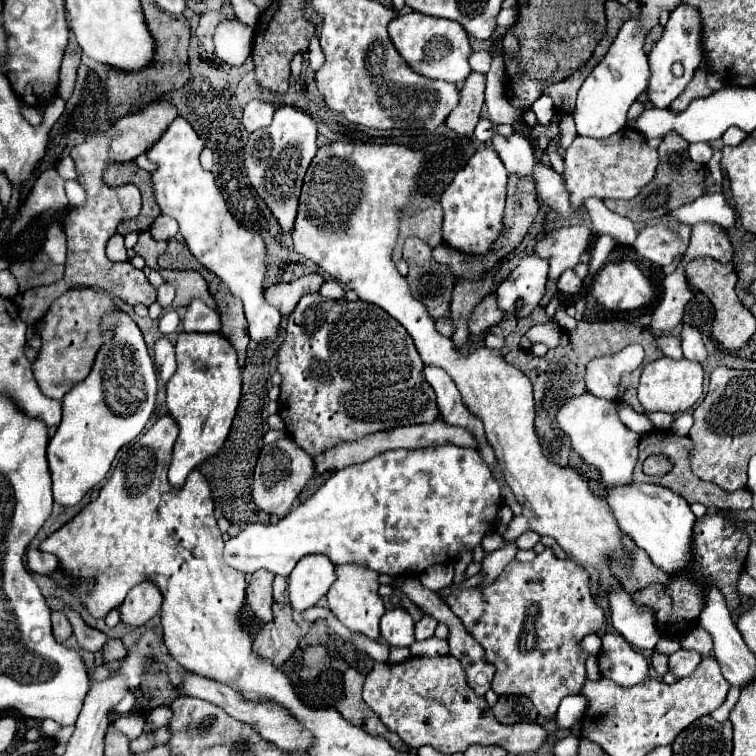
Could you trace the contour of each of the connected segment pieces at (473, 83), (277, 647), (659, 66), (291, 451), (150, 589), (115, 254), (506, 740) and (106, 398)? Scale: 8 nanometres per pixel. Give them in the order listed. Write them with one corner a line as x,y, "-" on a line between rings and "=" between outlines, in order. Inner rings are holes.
470,73
462,87
462,97
458,107
448,115
446,127
460,137
472,137
474,127
480,119
480,109
484,105
484,75
=
274,605
274,621
262,623
256,637
254,637
254,651
262,657
272,661
278,669
288,661
288,657
298,647
300,627
292,621
292,607
=
678,5
672,13
668,23
664,25
664,33
658,39
658,43
654,43
652,51
648,53
648,65
650,65
650,81
648,81
648,101
654,107
670,107
670,103
684,91
684,87
688,85
688,81
694,75
694,69
700,65
702,61
702,25
700,25
700,13
698,9
690,7
690,5
-
674,63
682,63
684,65
684,77
676,79
672,75
672,65
=
284,437
276,443
262,447
254,469
252,499
262,511
284,517
292,509
292,503
296,501
296,497
300,495
300,491
304,489
312,475
314,475
312,457
308,457
308,453
304,453
304,449
300,449
290,437
=
142,581
136,585
120,605
120,619
128,627
142,627
148,625
154,615
160,613
162,595
158,587
150,581
=
116,233
116,235
108,241
106,257
108,257
110,261
130,261
128,255
126,255
126,247
124,247
124,237
122,237
122,235
=
452,655
444,657
410,657
404,663
374,663
374,669
368,673
364,683
364,701
374,713
382,719
382,723
400,735
404,743
418,749
424,745
432,745
444,755
464,753
470,745
500,745
508,753
530,753
536,751
546,741
546,731
538,723
514,723
504,725
494,715
484,697
478,697
474,689
466,683
464,669
460,661
=
124,311
110,313
106,321
114,323
114,339
100,349
90,375
62,399
62,423
48,443
54,501
62,507
78,505
106,477
120,447
144,429
156,403
158,377
138,325

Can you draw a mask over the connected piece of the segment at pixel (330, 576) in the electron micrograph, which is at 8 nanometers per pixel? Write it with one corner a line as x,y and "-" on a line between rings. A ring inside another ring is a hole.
324,555
302,557
290,573
290,603
294,611
314,607
336,581
336,565

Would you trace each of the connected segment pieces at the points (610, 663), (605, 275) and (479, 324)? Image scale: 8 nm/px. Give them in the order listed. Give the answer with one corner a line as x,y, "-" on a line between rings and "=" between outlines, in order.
606,633
602,637
600,673
622,687
634,687
648,677
648,661
632,647
620,633
=
635,262
606,263
594,277
592,295
612,311
632,311
644,307
656,295
650,279
=
488,295
478,303
476,311
472,311
472,315
468,319
468,331
470,331
470,335
480,335
482,329
496,325
496,321
500,321
502,317
504,317
504,313
498,309
496,297

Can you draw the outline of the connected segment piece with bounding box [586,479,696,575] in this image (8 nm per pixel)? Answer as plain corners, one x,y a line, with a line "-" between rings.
598,479
586,481
592,485
592,489
600,493
600,497
604,497
604,501
608,501
620,529
628,533
636,541
636,545
650,555
656,567
660,567
668,575
686,573
686,569
692,567
692,527
696,517
690,511
690,505
688,501
684,501
684,497
660,485
636,481
632,481
632,485
608,485
608,489
604,489
604,485
600,485

